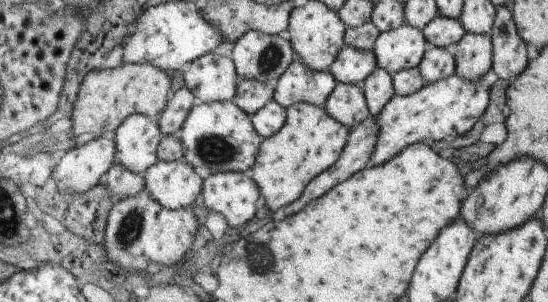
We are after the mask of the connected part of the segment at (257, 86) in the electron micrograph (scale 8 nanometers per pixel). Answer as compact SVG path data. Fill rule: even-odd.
M244 79L240 83L235 102L253 116L275 99L275 90L276 86L260 80Z

